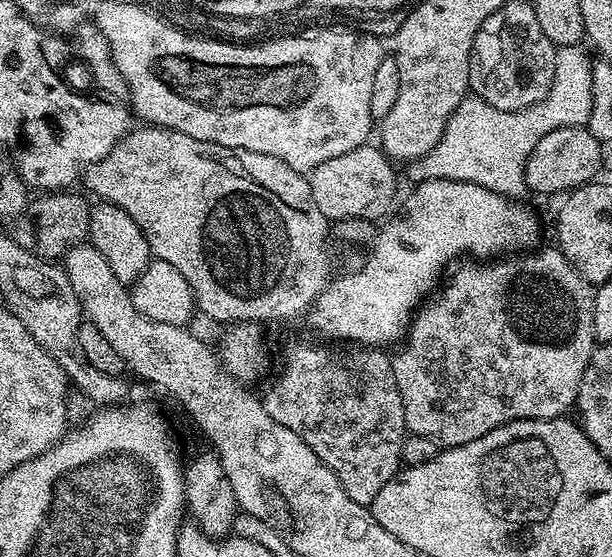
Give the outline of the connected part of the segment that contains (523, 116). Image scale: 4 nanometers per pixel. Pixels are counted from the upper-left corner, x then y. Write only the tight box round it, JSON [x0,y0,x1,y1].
[409,44,594,199]

